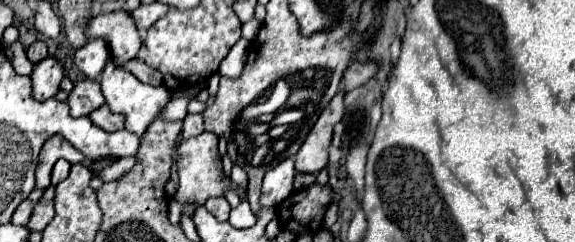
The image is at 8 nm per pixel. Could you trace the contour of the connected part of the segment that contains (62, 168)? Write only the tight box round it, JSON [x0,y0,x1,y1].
[52,160,70,186]

